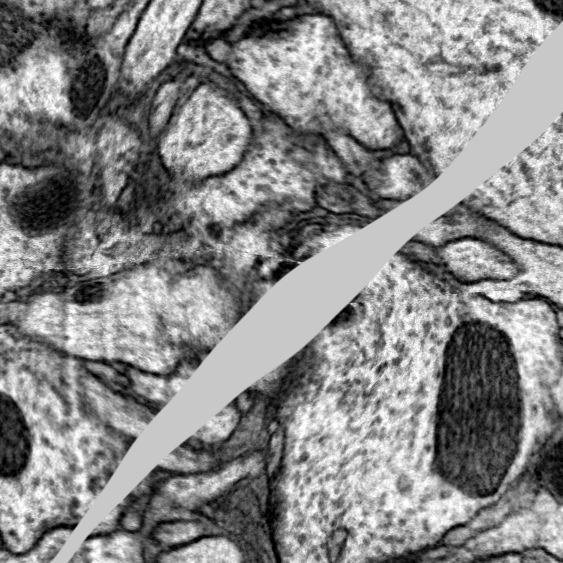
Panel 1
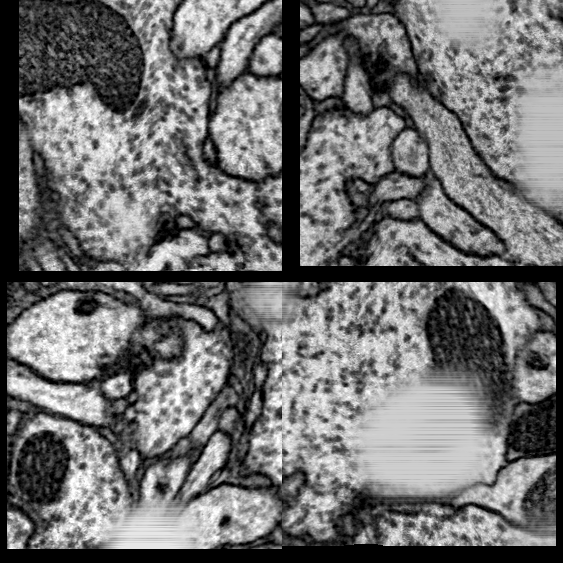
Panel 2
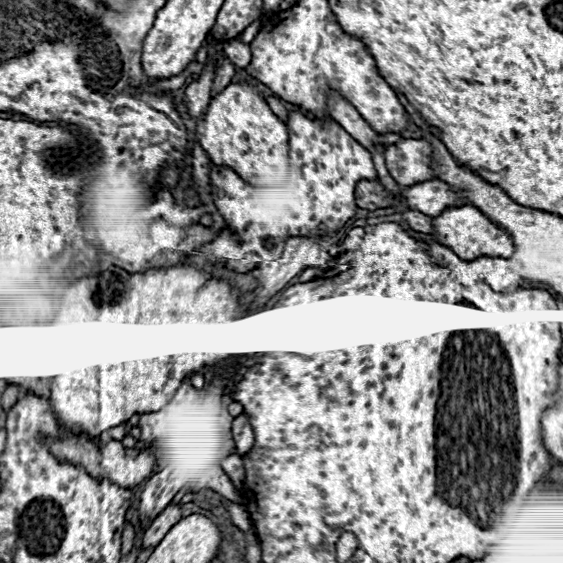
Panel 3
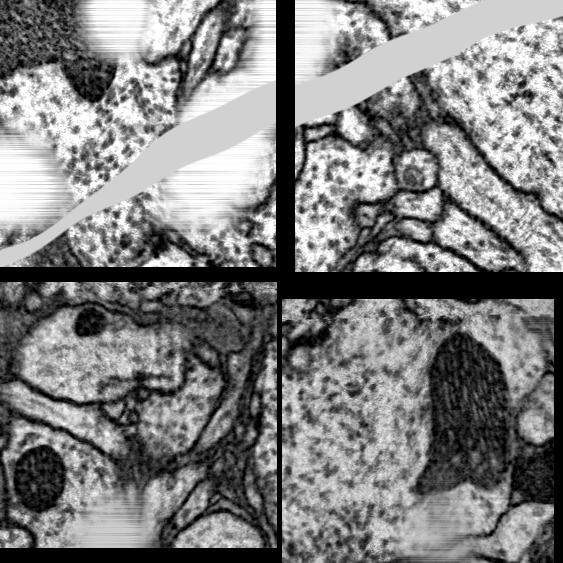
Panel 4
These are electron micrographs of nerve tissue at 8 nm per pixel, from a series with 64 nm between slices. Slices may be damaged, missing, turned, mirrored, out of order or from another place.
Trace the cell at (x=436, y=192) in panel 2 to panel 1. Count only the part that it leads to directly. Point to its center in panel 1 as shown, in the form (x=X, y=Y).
(x=471, y=259)

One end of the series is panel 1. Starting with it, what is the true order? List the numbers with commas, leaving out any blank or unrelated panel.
1, 3, 4, 2

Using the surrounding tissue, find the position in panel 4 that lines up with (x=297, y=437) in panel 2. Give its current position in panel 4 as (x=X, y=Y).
(x=300, y=496)

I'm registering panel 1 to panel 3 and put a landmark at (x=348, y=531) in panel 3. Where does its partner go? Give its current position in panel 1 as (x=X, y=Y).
(x=339, y=526)

